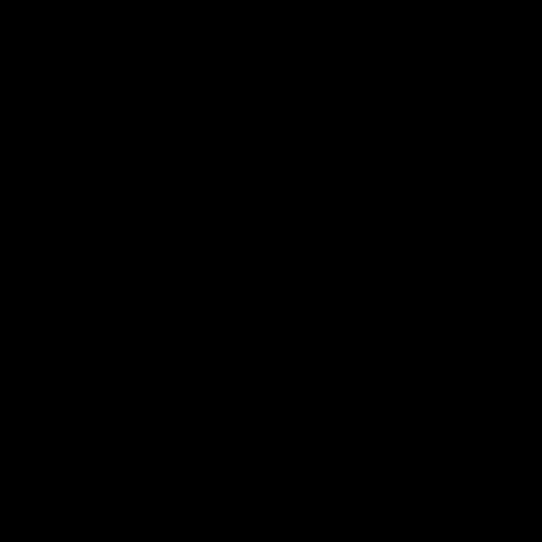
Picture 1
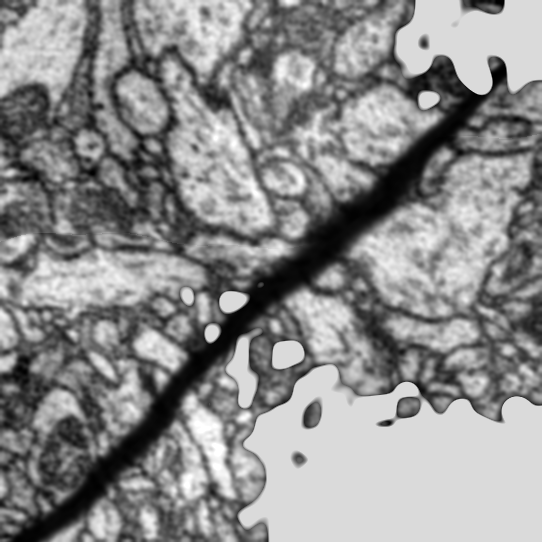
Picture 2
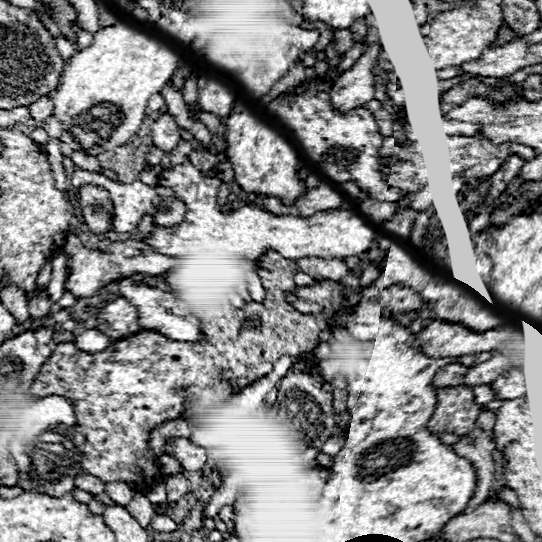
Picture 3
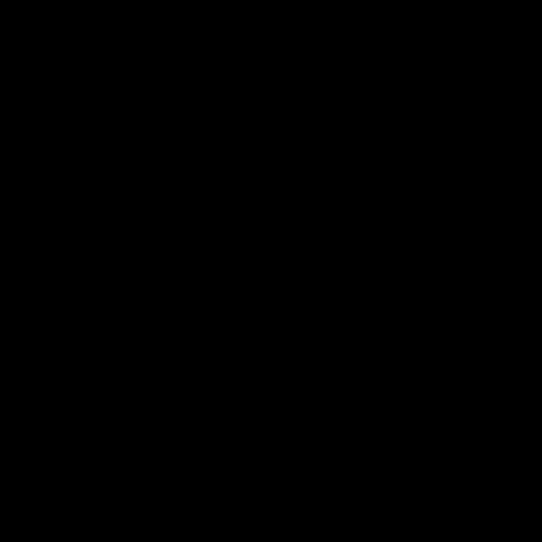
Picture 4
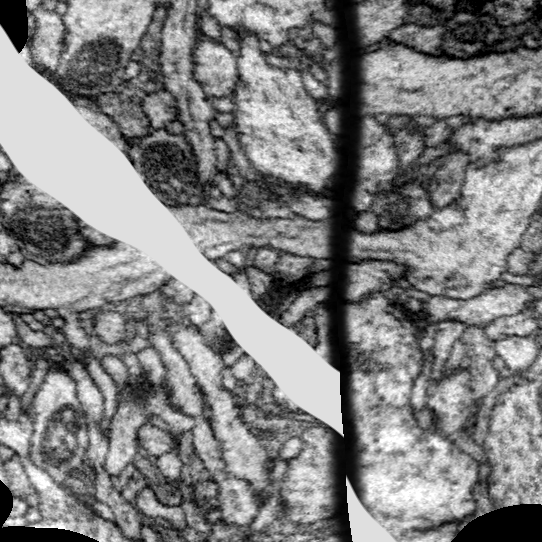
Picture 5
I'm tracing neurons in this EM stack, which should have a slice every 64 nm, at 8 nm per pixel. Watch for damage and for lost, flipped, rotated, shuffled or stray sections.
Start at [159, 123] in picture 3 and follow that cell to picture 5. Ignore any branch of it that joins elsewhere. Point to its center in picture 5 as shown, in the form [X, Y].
[160, 109]

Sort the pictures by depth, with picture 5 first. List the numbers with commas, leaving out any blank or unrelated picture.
5, 2, 3

